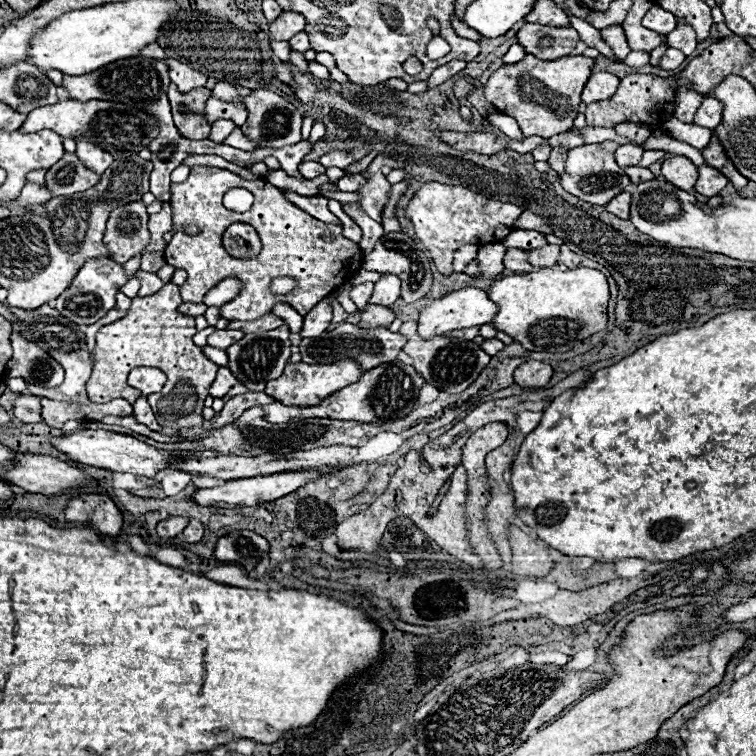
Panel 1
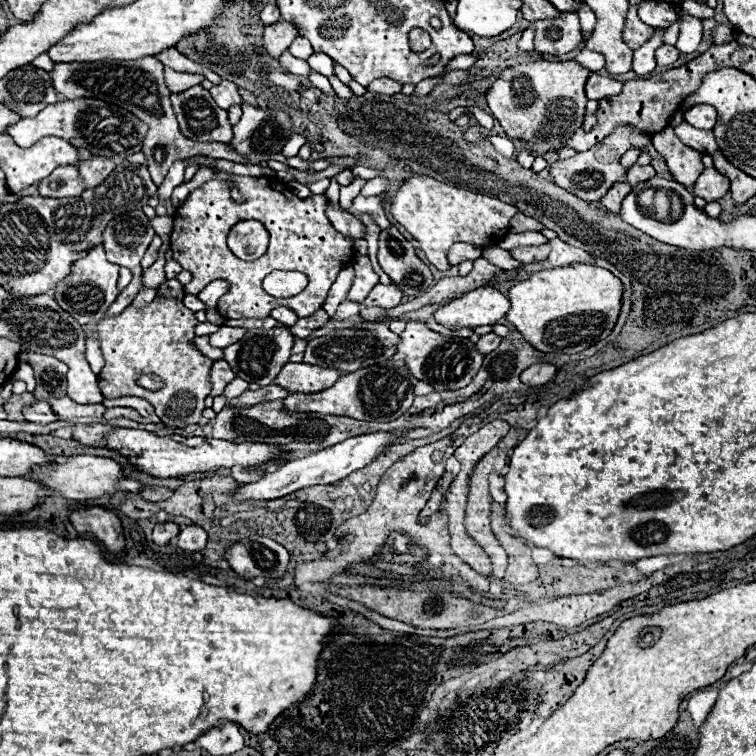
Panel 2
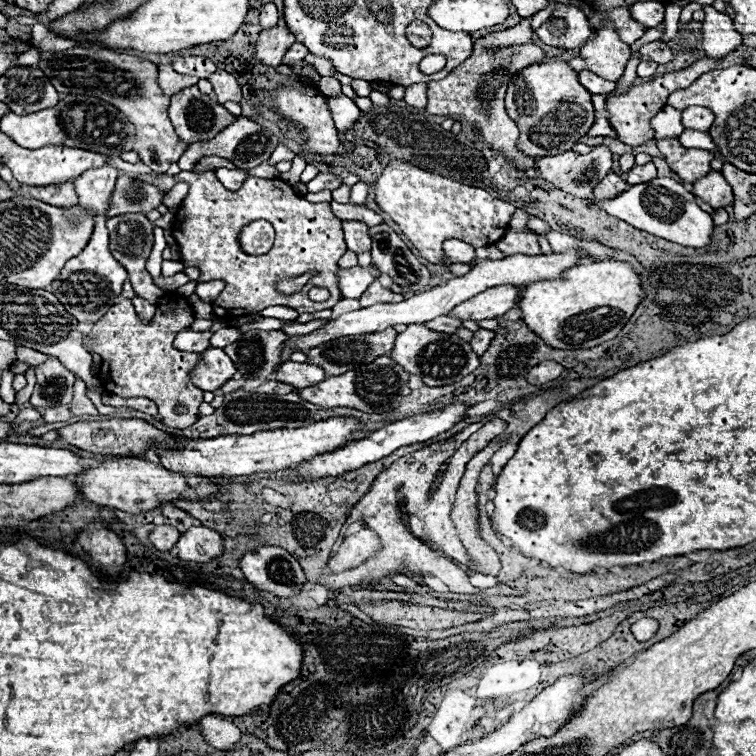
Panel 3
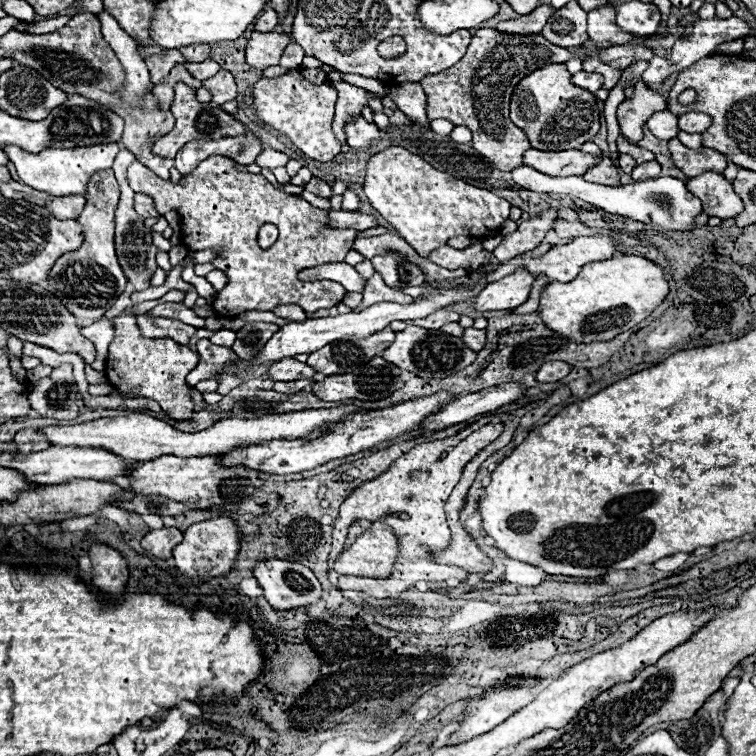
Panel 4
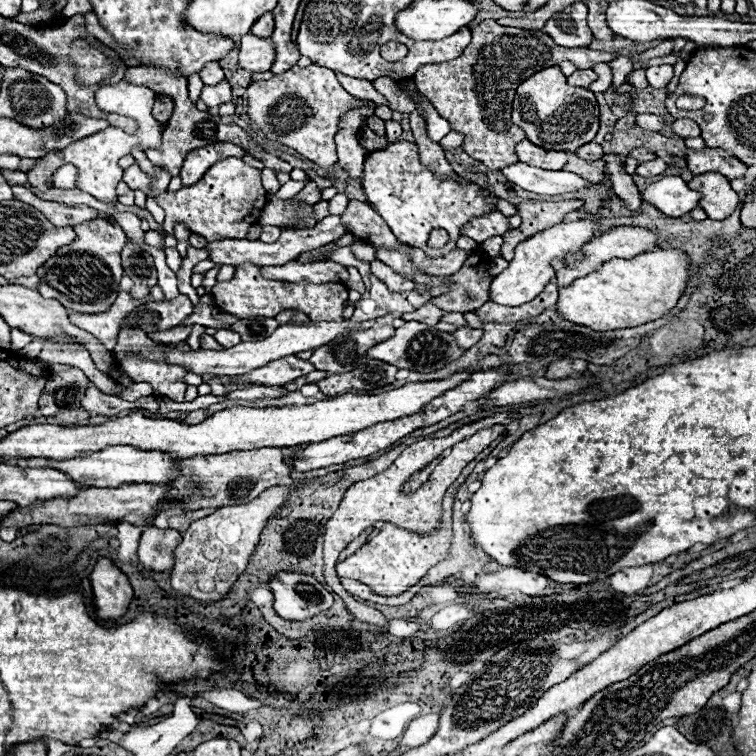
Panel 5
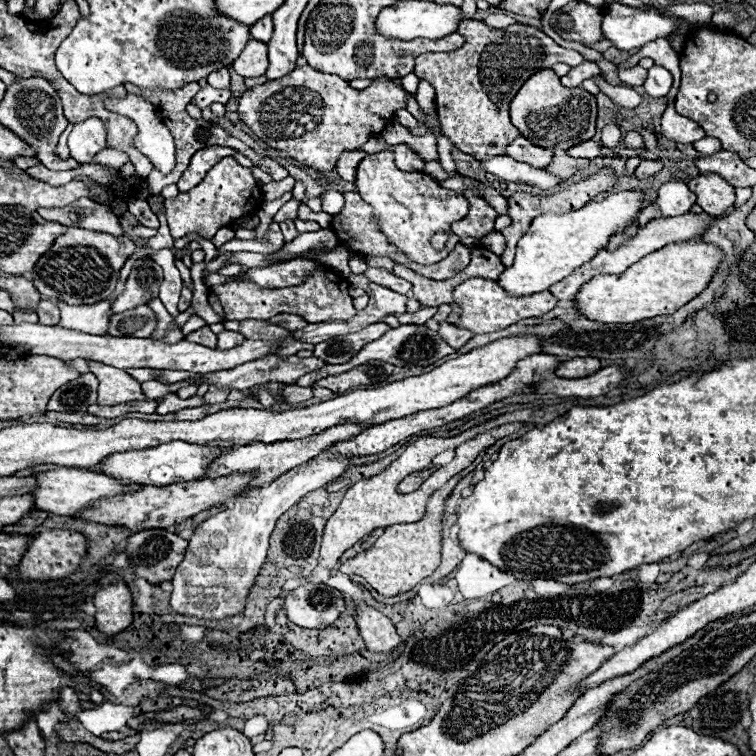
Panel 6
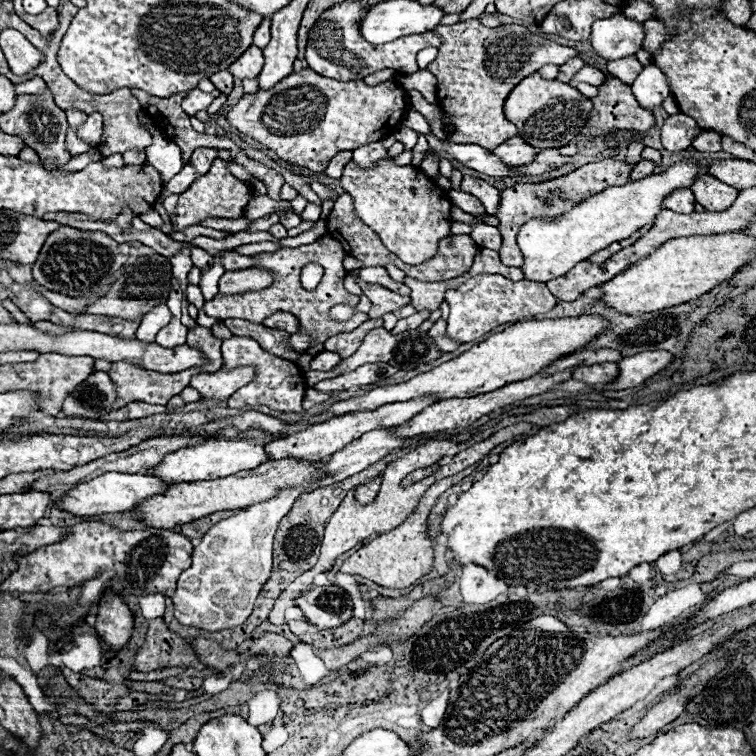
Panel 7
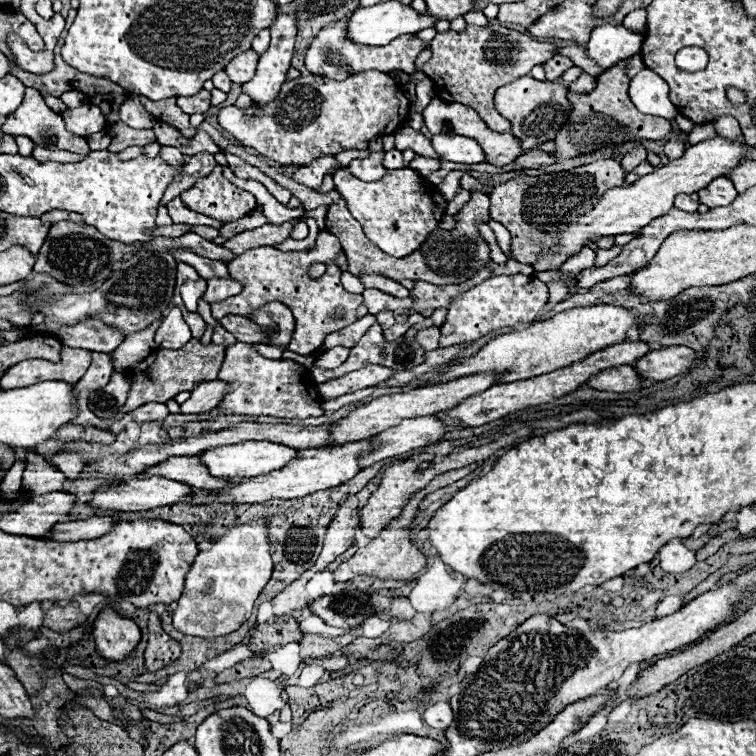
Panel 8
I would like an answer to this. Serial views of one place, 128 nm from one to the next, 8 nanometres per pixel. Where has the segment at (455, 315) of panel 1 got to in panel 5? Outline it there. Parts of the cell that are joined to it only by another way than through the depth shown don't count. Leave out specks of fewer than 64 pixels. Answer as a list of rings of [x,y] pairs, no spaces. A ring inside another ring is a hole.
[[[560,222],[552,228],[546,228],[544,232],[532,236],[530,240],[524,240],[516,246],[514,258],[510,260],[510,266],[498,274],[490,284],[490,300],[502,304],[502,306],[522,306],[528,300],[534,300],[550,278],[556,276],[554,268],[550,266],[552,258],[562,258],[568,252],[578,252],[584,242],[588,242],[592,236],[598,236],[600,228],[598,222]]]

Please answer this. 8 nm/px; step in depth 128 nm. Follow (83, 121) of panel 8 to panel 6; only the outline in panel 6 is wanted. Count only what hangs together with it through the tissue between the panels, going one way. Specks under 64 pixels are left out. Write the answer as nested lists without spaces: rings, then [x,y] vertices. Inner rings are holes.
[[[90,118],[86,122],[76,124],[68,136],[68,146],[70,156],[80,164],[94,162],[94,156],[108,148],[104,124],[98,118]]]

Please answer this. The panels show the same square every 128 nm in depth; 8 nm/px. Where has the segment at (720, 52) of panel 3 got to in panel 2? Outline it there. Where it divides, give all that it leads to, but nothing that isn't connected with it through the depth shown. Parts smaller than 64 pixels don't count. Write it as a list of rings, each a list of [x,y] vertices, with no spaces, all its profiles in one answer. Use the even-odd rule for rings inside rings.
[[[716,24],[714,28],[714,44],[724,44],[724,42],[730,42],[734,40],[734,30],[730,26],[722,26],[722,24]]]

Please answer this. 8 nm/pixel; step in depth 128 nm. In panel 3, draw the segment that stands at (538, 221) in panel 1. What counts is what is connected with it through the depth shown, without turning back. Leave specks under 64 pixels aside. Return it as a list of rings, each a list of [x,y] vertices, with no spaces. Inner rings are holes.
[[[516,210],[514,216],[512,216],[512,220],[510,220],[510,230],[512,232],[526,232],[528,218],[530,218],[530,214],[526,214],[524,210]]]

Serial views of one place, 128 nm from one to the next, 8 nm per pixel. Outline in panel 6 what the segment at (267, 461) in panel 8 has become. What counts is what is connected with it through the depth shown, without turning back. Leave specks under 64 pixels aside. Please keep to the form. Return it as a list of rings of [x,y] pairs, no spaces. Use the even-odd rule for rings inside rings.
[[[170,442],[170,444],[162,444],[162,446],[156,446],[156,448],[144,448],[144,450],[126,450],[126,452],[112,452],[110,456],[106,456],[104,460],[100,460],[100,464],[96,466],[96,468],[90,468],[90,470],[96,470],[96,472],[106,472],[106,476],[110,476],[110,478],[114,478],[114,480],[122,480],[124,484],[148,484],[148,486],[170,486],[170,484],[176,484],[176,482],[188,482],[188,480],[198,480],[202,474],[204,474],[204,470],[206,470],[206,466],[216,458],[216,456],[220,456],[224,450],[222,448],[206,448],[206,446],[196,446],[196,444],[188,444],[188,442]]]

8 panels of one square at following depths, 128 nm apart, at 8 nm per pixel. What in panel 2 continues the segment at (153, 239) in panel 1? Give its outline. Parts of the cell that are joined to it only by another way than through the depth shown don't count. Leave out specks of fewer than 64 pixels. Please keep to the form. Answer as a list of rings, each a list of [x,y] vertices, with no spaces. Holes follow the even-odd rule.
[[[154,216],[152,220],[152,228],[156,230],[156,234],[164,240],[164,242],[168,242],[168,238],[170,238],[170,232],[172,232],[172,216]]]

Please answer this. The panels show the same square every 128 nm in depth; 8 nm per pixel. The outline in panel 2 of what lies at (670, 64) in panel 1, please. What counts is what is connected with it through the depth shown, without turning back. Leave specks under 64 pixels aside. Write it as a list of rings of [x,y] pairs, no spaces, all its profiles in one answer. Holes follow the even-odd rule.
[[[660,46],[656,50],[656,64],[658,66],[668,66],[668,64],[674,64],[678,60],[680,52],[674,48],[674,46]]]

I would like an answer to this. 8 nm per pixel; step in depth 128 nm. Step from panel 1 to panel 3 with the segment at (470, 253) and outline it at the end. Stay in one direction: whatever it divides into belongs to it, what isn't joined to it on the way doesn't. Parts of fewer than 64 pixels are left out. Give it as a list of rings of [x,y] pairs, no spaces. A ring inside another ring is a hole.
[[[446,240],[444,242],[444,252],[446,258],[454,264],[454,262],[472,262],[474,260],[474,246],[462,242],[462,240]]]

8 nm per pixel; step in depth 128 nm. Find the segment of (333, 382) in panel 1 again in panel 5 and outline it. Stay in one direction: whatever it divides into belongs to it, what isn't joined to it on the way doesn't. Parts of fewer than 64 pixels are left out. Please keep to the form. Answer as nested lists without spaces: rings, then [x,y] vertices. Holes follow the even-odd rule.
[[[284,356],[282,360],[274,360],[262,368],[256,368],[244,376],[238,376],[238,382],[256,382],[262,386],[284,386],[286,382],[312,372],[314,366],[308,360],[300,360],[296,356]]]

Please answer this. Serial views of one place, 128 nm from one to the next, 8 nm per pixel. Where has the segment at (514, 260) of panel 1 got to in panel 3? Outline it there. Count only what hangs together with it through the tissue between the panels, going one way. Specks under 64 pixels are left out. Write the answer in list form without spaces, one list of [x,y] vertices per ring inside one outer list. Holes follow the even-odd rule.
[[[494,244],[490,248],[476,248],[476,262],[478,260],[502,260],[506,256],[502,250],[498,250]]]

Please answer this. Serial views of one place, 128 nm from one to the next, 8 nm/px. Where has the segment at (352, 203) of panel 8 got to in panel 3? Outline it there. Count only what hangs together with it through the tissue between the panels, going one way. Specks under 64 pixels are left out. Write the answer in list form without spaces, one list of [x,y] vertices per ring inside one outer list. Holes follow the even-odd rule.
[[[400,160],[390,162],[376,180],[376,202],[430,264],[442,264],[442,244],[450,238],[472,244],[474,248],[498,242],[506,234],[510,216],[516,210],[516,206],[490,196],[482,188],[460,184]]]

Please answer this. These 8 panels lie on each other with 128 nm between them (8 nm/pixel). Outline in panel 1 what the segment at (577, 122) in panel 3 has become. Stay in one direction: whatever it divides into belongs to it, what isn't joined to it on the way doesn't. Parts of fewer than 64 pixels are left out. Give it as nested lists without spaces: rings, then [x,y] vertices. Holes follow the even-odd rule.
[[[526,56],[518,64],[496,70],[484,86],[484,96],[502,114],[508,114],[518,120],[524,138],[552,138],[556,134],[572,130],[576,106],[580,104],[582,88],[590,78],[594,64],[596,62],[586,56],[566,56],[550,62]]]

